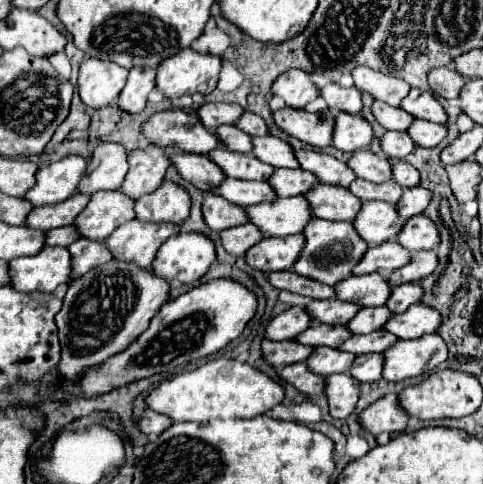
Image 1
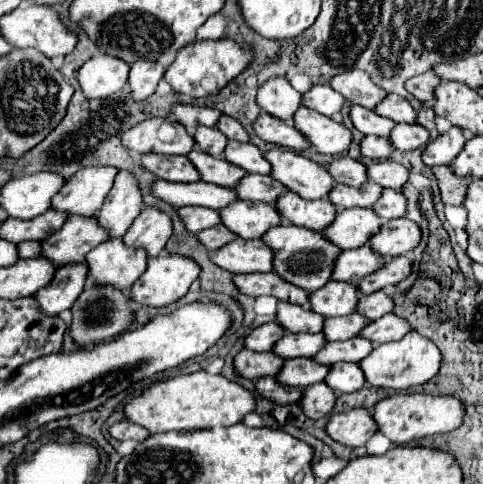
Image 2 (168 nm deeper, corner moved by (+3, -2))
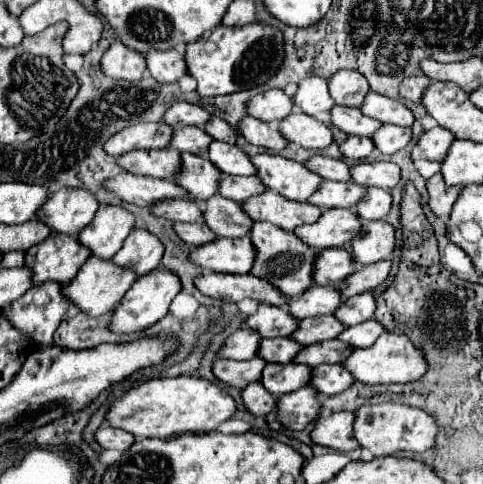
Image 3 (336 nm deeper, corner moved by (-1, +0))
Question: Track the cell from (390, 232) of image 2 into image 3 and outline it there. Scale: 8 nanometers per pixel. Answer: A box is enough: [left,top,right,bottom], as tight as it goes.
[351,220,395,264]

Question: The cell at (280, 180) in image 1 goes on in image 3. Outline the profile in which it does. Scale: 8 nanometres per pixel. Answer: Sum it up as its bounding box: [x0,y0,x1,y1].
[219,176,265,202]

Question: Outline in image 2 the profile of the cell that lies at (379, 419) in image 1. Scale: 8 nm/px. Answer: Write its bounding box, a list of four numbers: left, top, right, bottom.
[327,408,379,448]

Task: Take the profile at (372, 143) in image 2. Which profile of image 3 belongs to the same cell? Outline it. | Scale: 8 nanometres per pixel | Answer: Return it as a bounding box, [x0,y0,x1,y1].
[339,136,375,160]

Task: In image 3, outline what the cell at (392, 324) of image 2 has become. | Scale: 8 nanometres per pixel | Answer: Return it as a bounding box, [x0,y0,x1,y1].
[339,320,383,348]

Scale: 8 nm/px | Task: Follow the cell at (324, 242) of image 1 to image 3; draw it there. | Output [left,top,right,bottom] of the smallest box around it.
[249,222,315,298]

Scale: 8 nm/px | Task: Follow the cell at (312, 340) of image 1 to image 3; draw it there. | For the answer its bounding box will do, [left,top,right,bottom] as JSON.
[259,338,303,364]

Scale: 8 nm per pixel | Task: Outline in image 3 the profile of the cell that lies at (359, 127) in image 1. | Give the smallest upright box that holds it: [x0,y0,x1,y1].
[279,104,333,150]

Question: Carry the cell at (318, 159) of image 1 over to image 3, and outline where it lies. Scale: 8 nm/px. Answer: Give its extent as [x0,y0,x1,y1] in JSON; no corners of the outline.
[251,154,323,202]

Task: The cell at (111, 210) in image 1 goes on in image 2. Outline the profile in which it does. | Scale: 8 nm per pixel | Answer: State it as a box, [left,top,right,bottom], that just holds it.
[43,216,107,266]

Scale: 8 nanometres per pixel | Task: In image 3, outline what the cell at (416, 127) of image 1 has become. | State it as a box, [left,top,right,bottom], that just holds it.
[371,124,411,154]

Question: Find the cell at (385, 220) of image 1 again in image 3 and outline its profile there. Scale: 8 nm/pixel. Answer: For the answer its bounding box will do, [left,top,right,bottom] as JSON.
[295,210,361,250]

